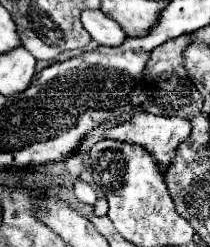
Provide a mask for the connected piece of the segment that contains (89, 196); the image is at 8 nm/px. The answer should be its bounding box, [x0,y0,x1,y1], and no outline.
[74,180,98,204]

